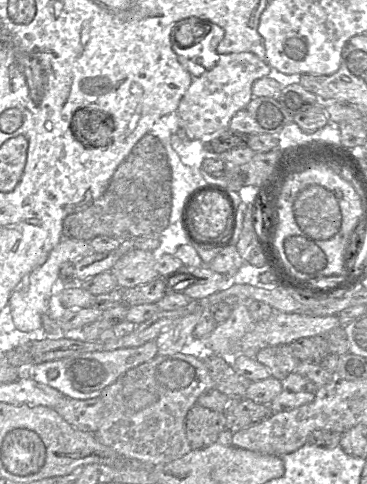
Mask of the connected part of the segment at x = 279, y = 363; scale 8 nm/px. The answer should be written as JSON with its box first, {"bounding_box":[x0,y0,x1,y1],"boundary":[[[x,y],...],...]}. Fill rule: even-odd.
{"bounding_box":[255,344,298,381],"boundary":[[[289,344],[265,347],[256,353],[255,359],[270,370],[272,377],[280,381],[295,372],[298,365]]]}

